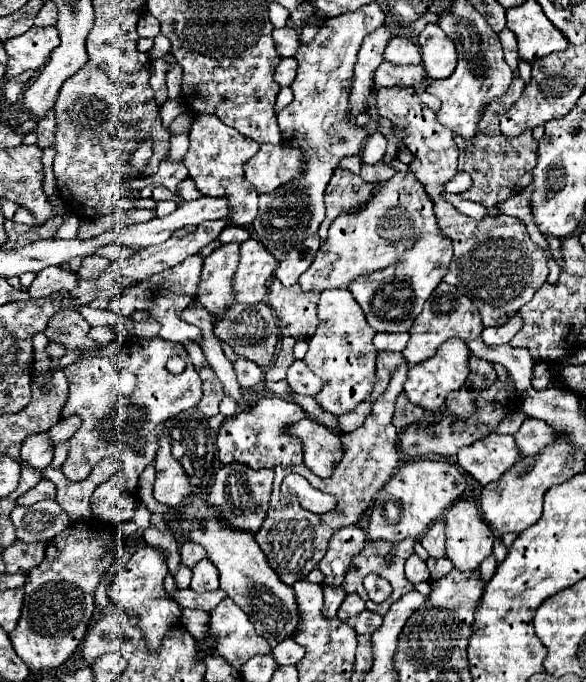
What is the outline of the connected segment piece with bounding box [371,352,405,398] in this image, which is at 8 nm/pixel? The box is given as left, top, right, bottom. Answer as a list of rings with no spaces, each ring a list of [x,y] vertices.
[[[377,352],[377,382],[375,382],[375,390],[371,392],[371,398],[379,398],[387,384],[389,384],[389,378],[391,378],[391,372],[395,370],[395,366],[399,366],[403,362],[403,354],[399,352]]]

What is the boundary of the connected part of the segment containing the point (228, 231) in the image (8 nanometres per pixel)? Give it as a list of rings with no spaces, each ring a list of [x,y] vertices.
[[[229,224],[223,232],[221,232],[221,236],[219,236],[219,240],[225,244],[225,242],[237,242],[237,244],[241,244],[241,242],[245,242],[245,240],[249,240],[251,238],[251,234],[249,234],[249,230],[247,228],[241,228],[241,226],[235,226],[235,224]]]

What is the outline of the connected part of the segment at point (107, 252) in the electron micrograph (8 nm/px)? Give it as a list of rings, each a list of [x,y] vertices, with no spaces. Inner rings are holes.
[[[103,246],[103,250],[97,250],[97,256],[105,256],[111,262],[115,262],[115,260],[127,260],[131,254],[133,254],[133,250],[125,248],[125,246]]]

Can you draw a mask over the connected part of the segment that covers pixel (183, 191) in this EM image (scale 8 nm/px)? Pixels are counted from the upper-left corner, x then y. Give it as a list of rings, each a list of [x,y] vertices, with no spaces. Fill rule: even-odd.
[[[185,178],[179,186],[177,186],[177,194],[183,198],[183,200],[195,200],[199,196],[199,190],[195,188],[195,184],[191,182],[191,178]]]

